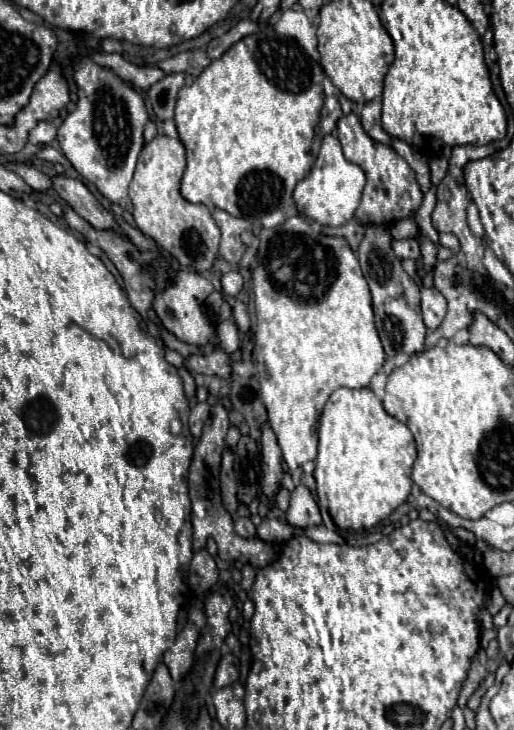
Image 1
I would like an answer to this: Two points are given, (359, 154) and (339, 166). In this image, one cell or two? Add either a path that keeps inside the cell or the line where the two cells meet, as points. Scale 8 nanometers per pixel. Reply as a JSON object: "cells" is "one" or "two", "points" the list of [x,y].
{"cells":"two","points":[[336,135],[339,138],[345,159],[355,165],[359,165],[366,175],[366,185],[354,218]]}

